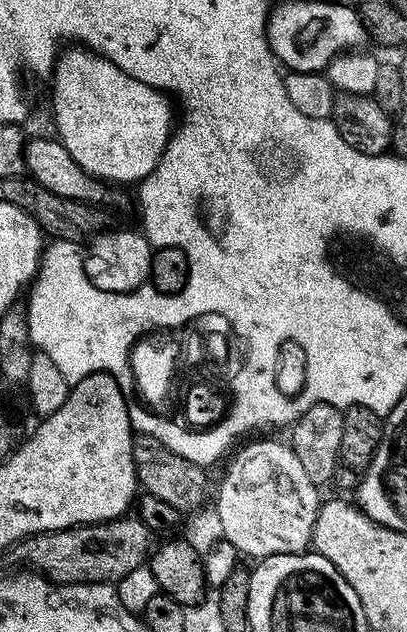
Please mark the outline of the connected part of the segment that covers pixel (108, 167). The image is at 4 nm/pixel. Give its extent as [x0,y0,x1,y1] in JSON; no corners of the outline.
[50,45,174,185]

